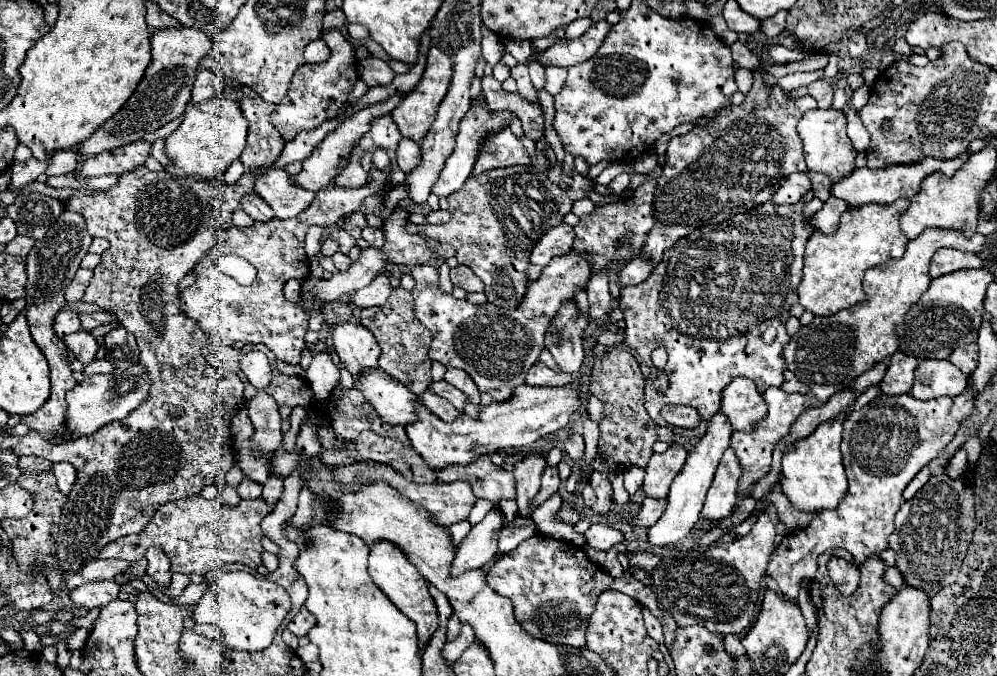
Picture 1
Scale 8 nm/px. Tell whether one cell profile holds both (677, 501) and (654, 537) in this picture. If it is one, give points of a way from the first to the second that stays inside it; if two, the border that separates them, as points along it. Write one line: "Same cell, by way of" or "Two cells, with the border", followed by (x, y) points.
Same cell, by way of (671, 520)

